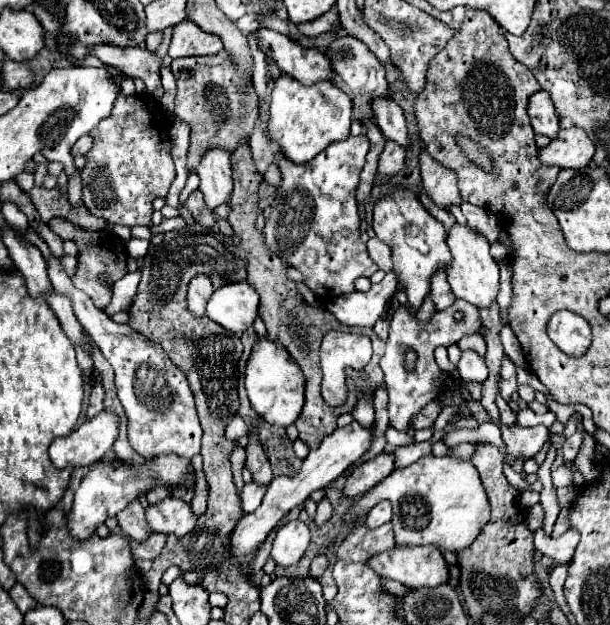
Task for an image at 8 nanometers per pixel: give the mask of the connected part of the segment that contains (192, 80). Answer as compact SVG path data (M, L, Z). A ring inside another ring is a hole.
M220 50L214 56L192 56L192 58L176 58L170 64L172 74L176 76L176 84L178 84L178 96L176 96L176 116L180 120L184 120L190 126L190 150L188 150L188 172L196 170L198 162L202 160L202 154L212 148L212 146L220 146L228 152L234 152L240 140L248 140L254 128L254 122L258 118L258 96L254 92L254 86L250 82L246 82L246 78L242 76L242 70L232 64L230 56Z

